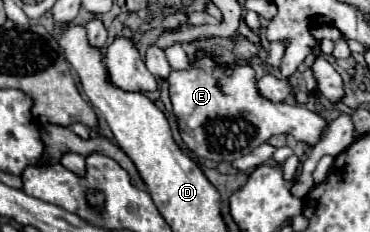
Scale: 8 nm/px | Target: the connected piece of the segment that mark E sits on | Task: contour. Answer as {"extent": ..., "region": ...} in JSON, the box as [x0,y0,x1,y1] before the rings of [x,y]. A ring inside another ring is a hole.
{"extent":[167,54,327,162],"region":[[[199,54],[197,62],[191,64],[189,70],[173,70],[167,78],[169,82],[169,92],[171,92],[171,102],[173,102],[173,112],[177,116],[177,126],[179,134],[185,142],[185,146],[199,158],[213,160],[213,162],[233,162],[235,158],[241,158],[243,154],[249,154],[255,150],[259,144],[263,144],[267,138],[273,134],[291,134],[295,136],[297,142],[303,142],[307,146],[315,146],[327,128],[327,120],[323,120],[319,114],[307,110],[305,106],[295,106],[295,104],[273,104],[267,102],[265,98],[259,98],[257,92],[257,80],[255,72],[251,66],[239,66],[239,68],[223,68],[217,66],[213,56],[209,54]]]}

